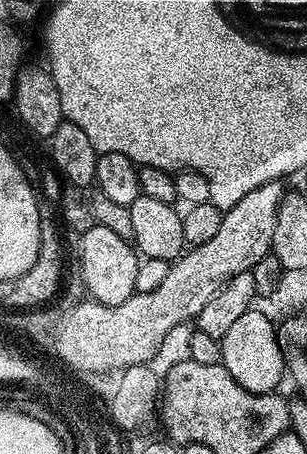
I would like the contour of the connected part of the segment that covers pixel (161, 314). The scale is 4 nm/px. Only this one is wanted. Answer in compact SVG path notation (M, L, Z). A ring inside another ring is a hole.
M280 180L271 182L270 184L262 184L262 188L254 188L254 192L246 192L246 196L244 196L242 200L238 200L234 204L234 208L224 210L218 232L215 233L210 240L206 241L206 243L185 249L184 253L169 265L168 271L166 272L166 280L162 280L162 284L158 284L158 288L154 288L154 292L142 292L141 294L135 293L130 296L130 300L122 300L122 304L118 304L117 306L100 306L99 310L97 310L97 308L91 308L90 306L80 306L80 310L76 310L76 314L72 314L72 320L63 325L62 332L59 335L59 355L62 356L62 360L66 360L67 363L73 363L76 366L87 367L87 370L104 370L104 367L113 366L122 366L124 369L127 369L130 365L151 363L154 352L158 352L158 348L162 344L162 340L166 340L166 336L169 332L174 328L178 328L179 326L191 323L195 320L195 318L202 312L202 308L206 308L206 304L210 301L210 296L214 296L218 293L234 276L238 276L247 270L253 270L253 268L258 264L258 260L262 260L269 254L272 248L272 241L274 240L274 228L278 224L278 208L282 204L282 200L286 193L286 187L284 187L284 185L285 183ZM99 314L100 324L95 320L96 316Z

